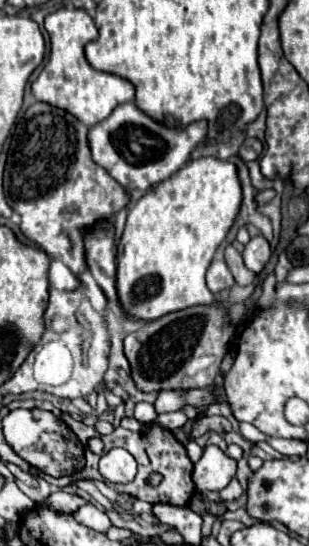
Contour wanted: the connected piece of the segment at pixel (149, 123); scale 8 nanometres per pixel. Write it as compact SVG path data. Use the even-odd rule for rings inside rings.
M135 103L119 105L105 121L91 127L89 131L89 147L93 153L93 161L105 167L111 177L115 177L129 191L147 191L153 185L165 181L175 171L179 171L189 161L191 153L203 143L207 143L207 121L195 121L187 127L167 127L145 115ZM135 129L137 133L145 133L135 135Z

